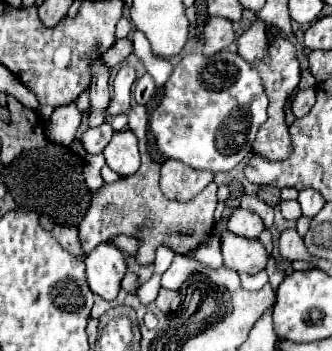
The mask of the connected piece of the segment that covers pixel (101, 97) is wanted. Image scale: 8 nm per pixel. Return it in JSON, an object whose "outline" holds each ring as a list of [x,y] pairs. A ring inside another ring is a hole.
{"outline":[[[103,56],[93,58],[91,62],[91,86],[89,86],[89,96],[91,96],[91,114],[89,114],[89,126],[101,126],[105,122],[103,112],[109,106],[109,66],[105,64]]]}

